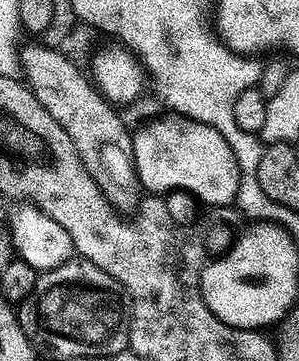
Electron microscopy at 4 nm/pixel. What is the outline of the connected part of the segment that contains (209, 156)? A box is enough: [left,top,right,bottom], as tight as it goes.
[133,113,241,205]

